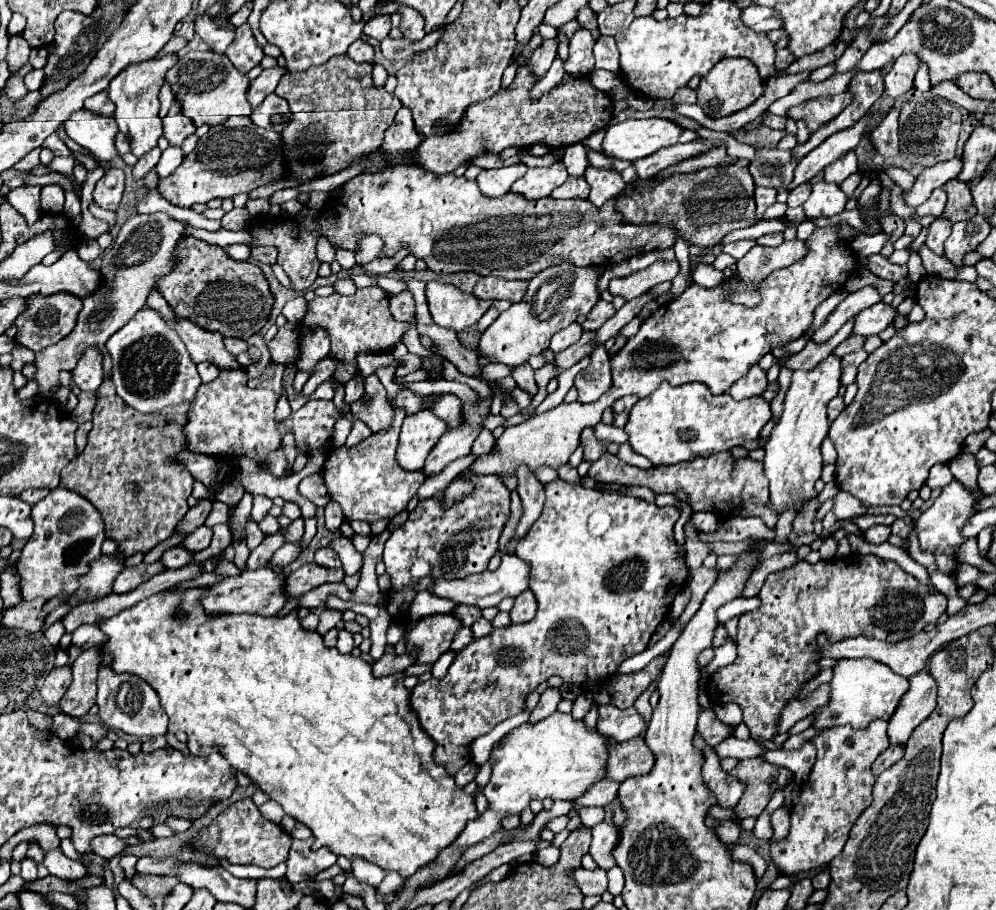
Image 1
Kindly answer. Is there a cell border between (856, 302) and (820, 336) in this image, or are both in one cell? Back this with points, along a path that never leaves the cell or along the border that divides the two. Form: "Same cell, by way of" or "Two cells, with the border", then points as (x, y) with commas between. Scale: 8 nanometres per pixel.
Same cell, by way of (846, 314)

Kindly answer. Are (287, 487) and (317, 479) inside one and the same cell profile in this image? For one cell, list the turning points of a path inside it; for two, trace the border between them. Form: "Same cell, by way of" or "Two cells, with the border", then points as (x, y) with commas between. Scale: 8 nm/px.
Two cells, with the border (318, 507), (305, 495), (302, 495), (298, 487), (301, 480), (321, 472)

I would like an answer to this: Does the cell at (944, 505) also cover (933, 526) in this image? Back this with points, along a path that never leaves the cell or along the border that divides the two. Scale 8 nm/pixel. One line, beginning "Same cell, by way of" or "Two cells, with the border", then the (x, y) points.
Same cell, by way of (935, 515)

